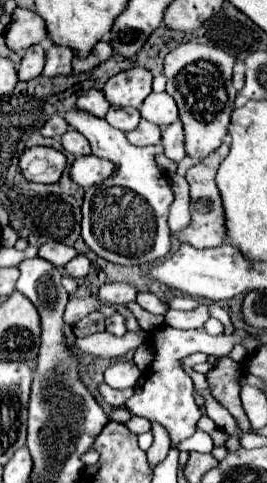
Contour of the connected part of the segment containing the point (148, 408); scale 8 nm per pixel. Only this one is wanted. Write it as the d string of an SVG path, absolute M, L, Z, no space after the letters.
M169 328L169 334L165 330L151 330L149 332L149 348L153 352L153 362L149 366L149 374L143 374L145 382L135 384L135 394L133 398L127 400L127 408L137 414L145 416L149 420L157 420L169 430L171 442L181 442L189 438L195 432L195 424L201 418L201 408L195 402L195 388L189 372L183 370L183 358L195 352L205 352L213 358L227 356L235 344L240 344L243 338L249 334L242 329L236 329L230 336L211 336L205 332L205 328L195 328L195 330L179 330L179 328Z

